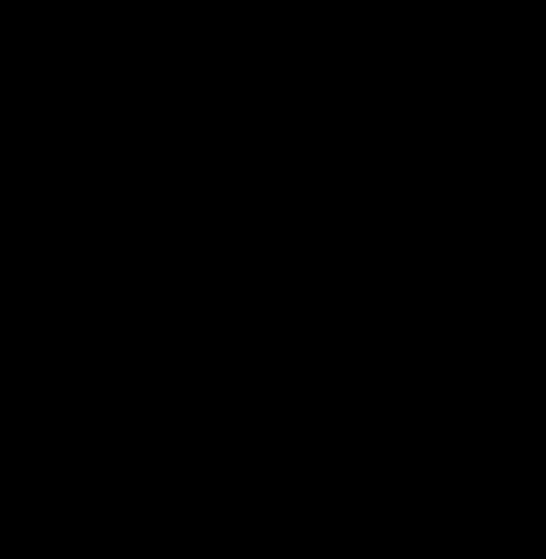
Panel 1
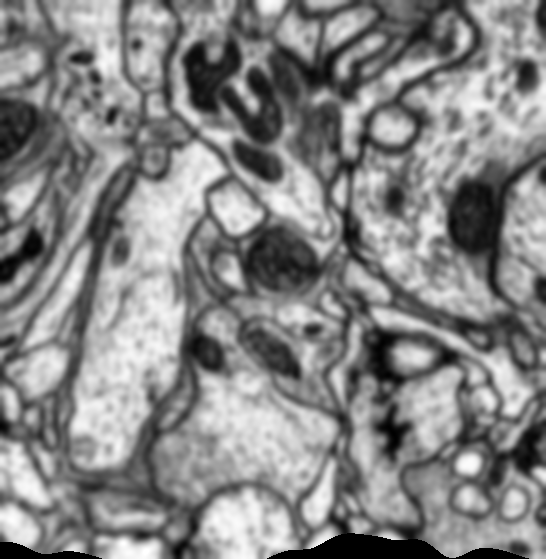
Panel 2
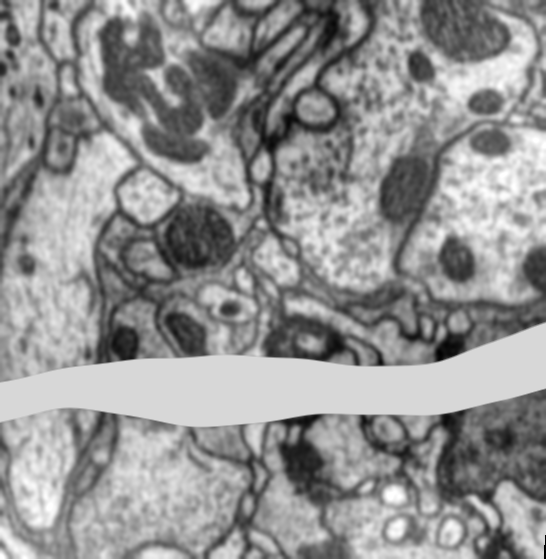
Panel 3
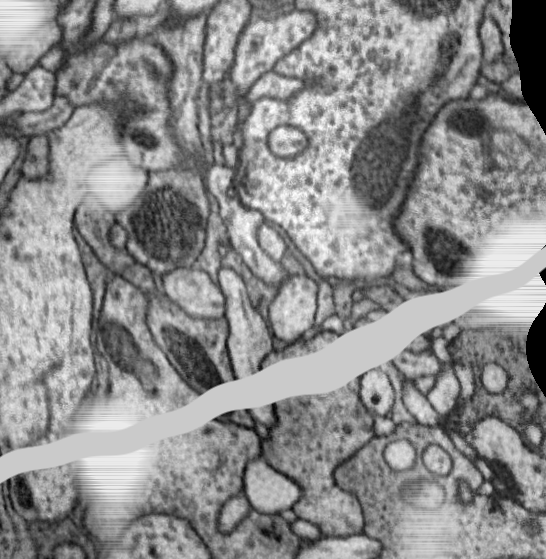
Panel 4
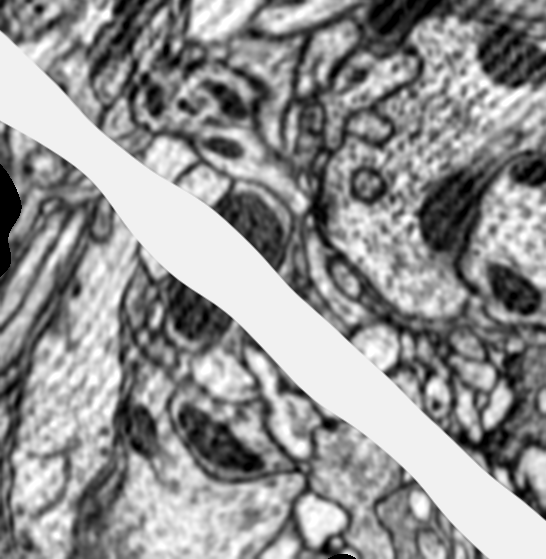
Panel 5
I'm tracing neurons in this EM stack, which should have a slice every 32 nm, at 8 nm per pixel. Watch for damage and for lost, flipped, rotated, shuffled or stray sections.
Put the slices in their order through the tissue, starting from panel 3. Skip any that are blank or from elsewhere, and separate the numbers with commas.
3, 2, 5, 4

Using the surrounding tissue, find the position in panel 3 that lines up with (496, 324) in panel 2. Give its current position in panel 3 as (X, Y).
(386, 300)

